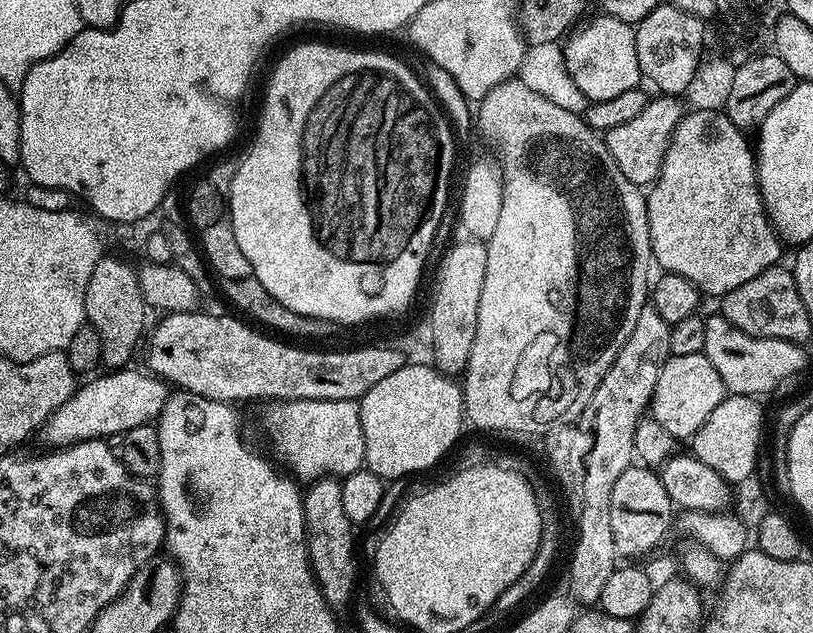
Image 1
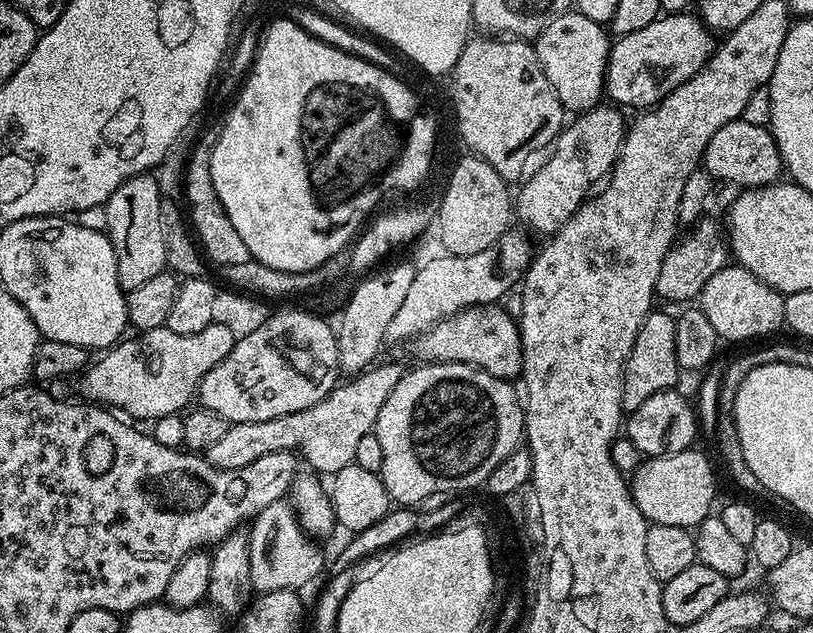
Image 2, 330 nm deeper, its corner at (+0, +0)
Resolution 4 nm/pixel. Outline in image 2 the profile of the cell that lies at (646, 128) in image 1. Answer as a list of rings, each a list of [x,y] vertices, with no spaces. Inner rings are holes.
[[[742,118],[726,122],[726,126],[722,126],[714,138],[710,138],[702,164],[713,181],[729,180],[737,184],[740,190],[775,184],[785,171],[784,160],[780,157],[780,150],[771,131],[765,125],[746,122]]]

